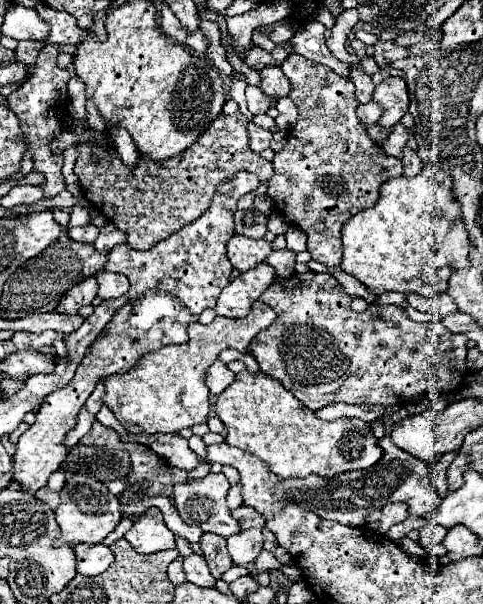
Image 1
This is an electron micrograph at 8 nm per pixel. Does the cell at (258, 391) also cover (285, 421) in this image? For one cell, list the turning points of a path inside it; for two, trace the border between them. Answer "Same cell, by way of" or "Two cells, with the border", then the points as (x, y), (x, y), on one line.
Same cell, by way of (268, 403), (274, 415)

